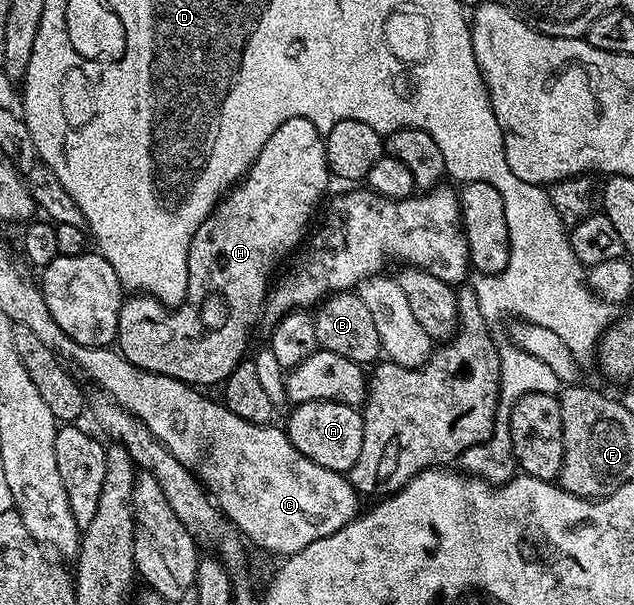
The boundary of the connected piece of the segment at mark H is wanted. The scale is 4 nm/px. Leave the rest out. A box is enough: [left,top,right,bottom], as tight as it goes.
[116,118,332,388]

